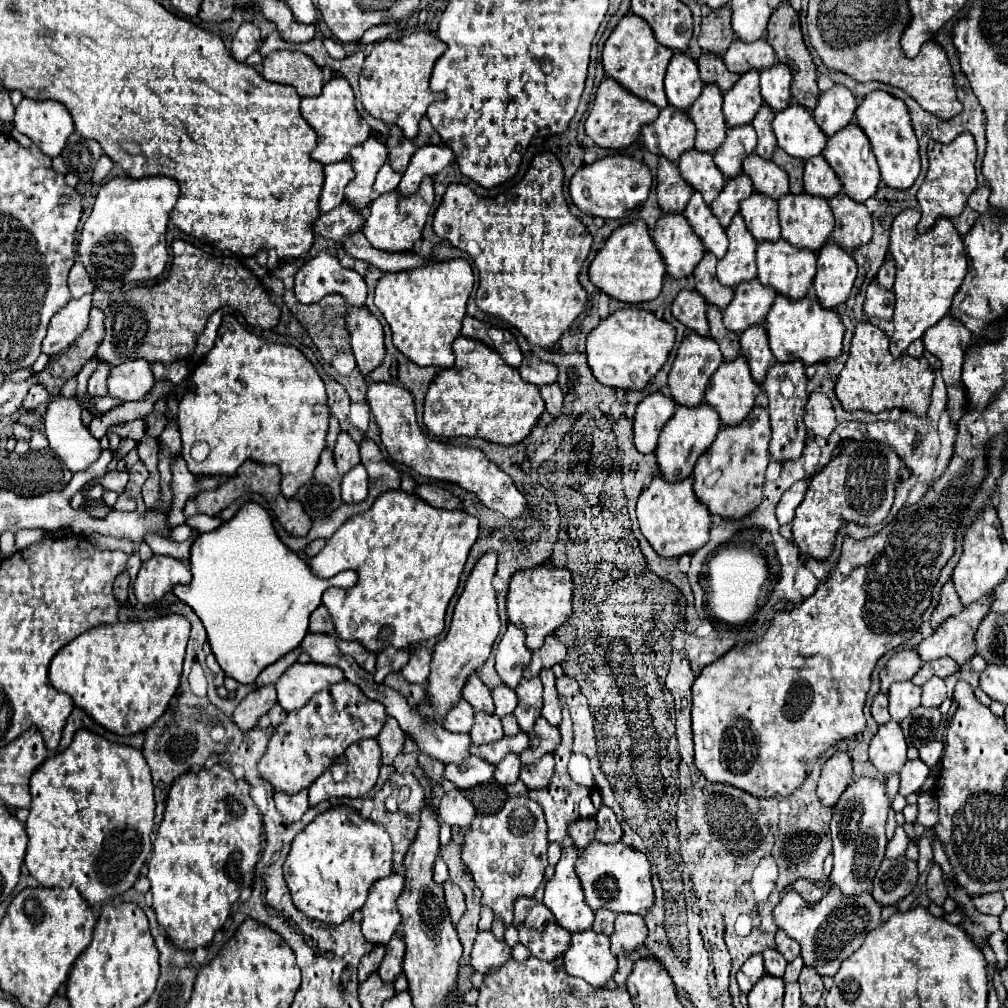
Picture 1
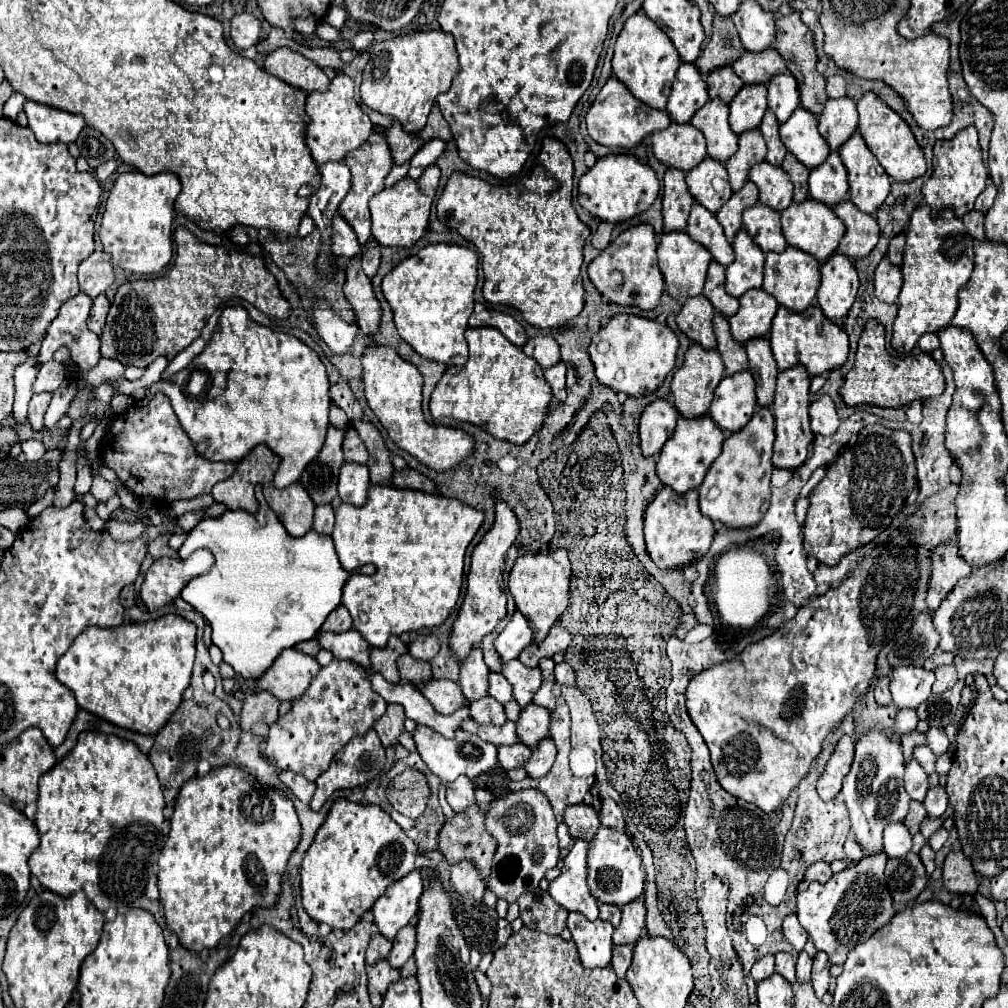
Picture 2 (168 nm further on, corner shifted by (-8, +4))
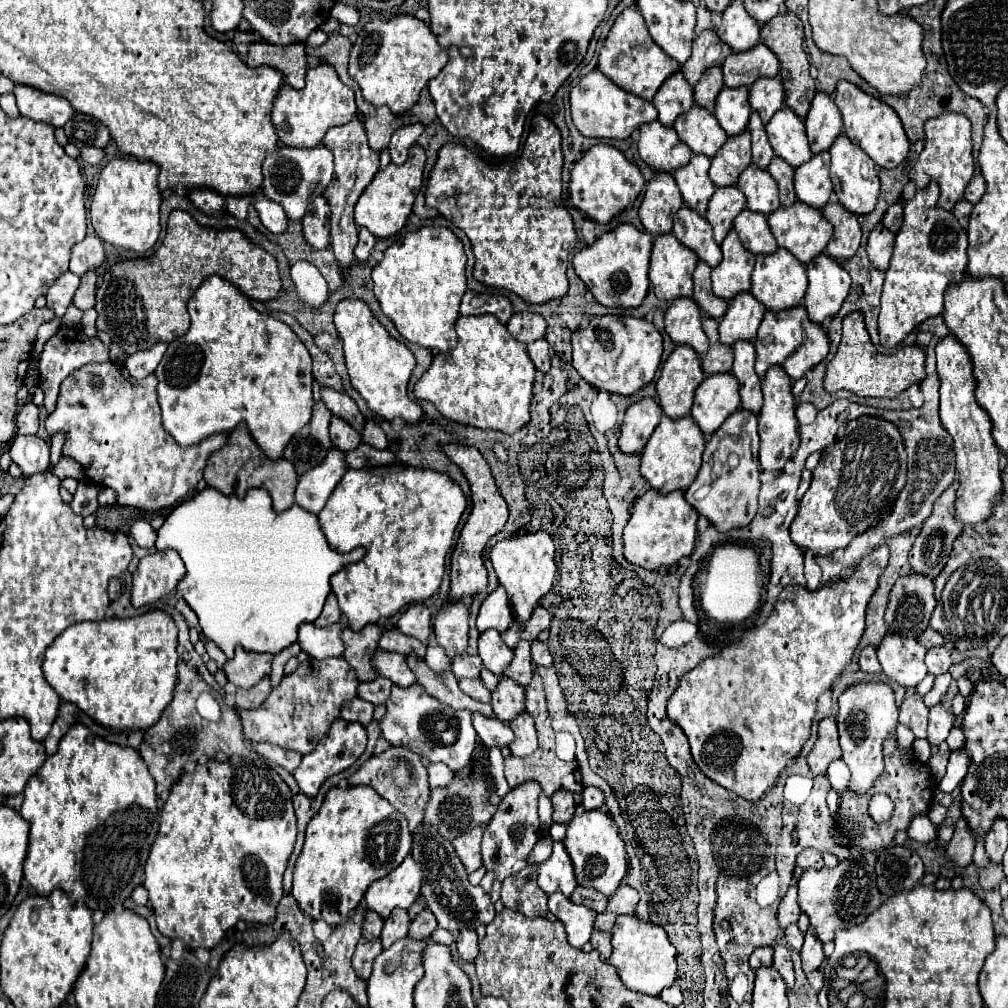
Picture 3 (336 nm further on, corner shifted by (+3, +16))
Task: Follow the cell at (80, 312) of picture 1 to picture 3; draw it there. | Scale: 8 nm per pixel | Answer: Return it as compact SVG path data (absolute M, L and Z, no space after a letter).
M70 270L64 272L58 280L54 280L50 290L46 292L46 302L56 312L56 316L64 316L66 308L72 304L78 286L80 286L80 278Z

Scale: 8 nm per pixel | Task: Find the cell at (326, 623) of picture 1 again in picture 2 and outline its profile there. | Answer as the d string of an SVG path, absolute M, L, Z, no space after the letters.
M337 606L329 618L325 620L325 624L321 626L321 632L345 632L351 628L351 616L347 612L345 606Z

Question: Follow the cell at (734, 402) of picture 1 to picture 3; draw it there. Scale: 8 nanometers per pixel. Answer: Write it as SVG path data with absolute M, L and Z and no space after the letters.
M714 374L704 378L704 382L698 386L692 406L692 418L702 434L710 436L738 408L738 380L732 374Z

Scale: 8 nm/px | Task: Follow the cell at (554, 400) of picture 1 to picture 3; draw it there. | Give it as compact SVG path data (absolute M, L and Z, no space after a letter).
M540 338L540 340L534 340L532 344L528 344L528 346L526 346L526 352L528 352L530 360L534 362L536 370L540 370L540 372L544 372L544 374L550 370L550 358L548 358L548 342L546 342L544 338Z

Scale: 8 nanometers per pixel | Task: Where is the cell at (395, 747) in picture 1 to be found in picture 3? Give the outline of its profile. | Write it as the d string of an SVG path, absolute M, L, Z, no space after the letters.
M354 698L354 700L348 700L346 704L342 704L340 718L346 722L360 722L366 726L372 720L372 712L374 712L374 706L370 702Z

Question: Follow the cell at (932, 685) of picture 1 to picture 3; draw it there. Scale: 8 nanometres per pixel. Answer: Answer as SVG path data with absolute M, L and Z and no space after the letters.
M944 646L930 648L930 650L926 652L926 666L928 666L928 672L930 672L930 674L934 674L934 676L946 674L946 672L948 672L948 668L952 666L950 652L948 652Z

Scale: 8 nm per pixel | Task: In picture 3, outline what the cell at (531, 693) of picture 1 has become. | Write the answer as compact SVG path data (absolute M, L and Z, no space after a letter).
M490 628L486 632L480 634L478 638L478 656L482 658L482 664L494 672L498 678L504 676L504 668L510 664L514 652L512 648L508 648L502 638L500 638L500 632Z

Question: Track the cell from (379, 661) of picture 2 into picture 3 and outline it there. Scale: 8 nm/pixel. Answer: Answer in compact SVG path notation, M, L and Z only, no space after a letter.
M368 624L358 632L354 632L348 626L342 630L342 658L346 658L346 662L356 670L358 680L374 680L378 676L370 664L370 658L378 648L380 634L382 630L376 624Z

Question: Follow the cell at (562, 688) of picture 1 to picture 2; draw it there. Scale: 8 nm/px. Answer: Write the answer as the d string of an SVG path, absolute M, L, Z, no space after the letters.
M567 662L557 664L557 666L555 666L555 680L557 680L559 684L573 686L573 684L575 684L575 672L573 672L573 668L571 668Z

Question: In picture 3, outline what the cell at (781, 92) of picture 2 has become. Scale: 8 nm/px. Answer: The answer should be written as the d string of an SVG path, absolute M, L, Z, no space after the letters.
M760 78L750 86L750 106L760 114L762 122L768 124L770 118L784 108L784 86L778 78Z

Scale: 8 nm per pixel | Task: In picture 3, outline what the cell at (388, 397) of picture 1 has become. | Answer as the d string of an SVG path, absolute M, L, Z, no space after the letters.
M344 298L338 302L336 312L334 312L334 326L338 330L338 336L344 342L344 360L346 360L346 368L348 368L348 376L352 382L352 388L366 400L366 404L380 414L386 420L394 420L394 418L402 418L406 424L416 424L422 416L422 408L418 404L414 404L408 398L408 392L404 388L400 388L400 384L408 384L410 374L414 370L414 354L398 340L394 340L388 330L374 318L372 310L368 308L368 304L364 300L358 298Z

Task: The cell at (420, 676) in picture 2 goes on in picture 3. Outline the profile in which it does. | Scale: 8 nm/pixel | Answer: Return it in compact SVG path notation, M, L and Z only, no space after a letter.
M398 628L386 630L378 642L378 646L382 650L390 650L390 652L400 652L400 654L408 654L414 652L418 658L424 658L426 654L426 644L422 644L420 640L414 640L412 636L402 634Z

